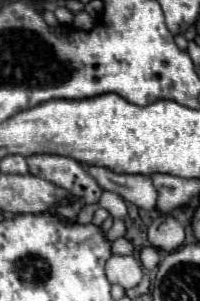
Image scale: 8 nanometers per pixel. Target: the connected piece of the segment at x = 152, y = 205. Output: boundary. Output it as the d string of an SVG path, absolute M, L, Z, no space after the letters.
M88 167L88 173L98 181L102 189L108 189L116 195L120 195L124 201L134 203L136 207L144 211L156 209L158 203L158 191L154 191L154 185L150 183L150 177L146 175L118 175L104 167Z

